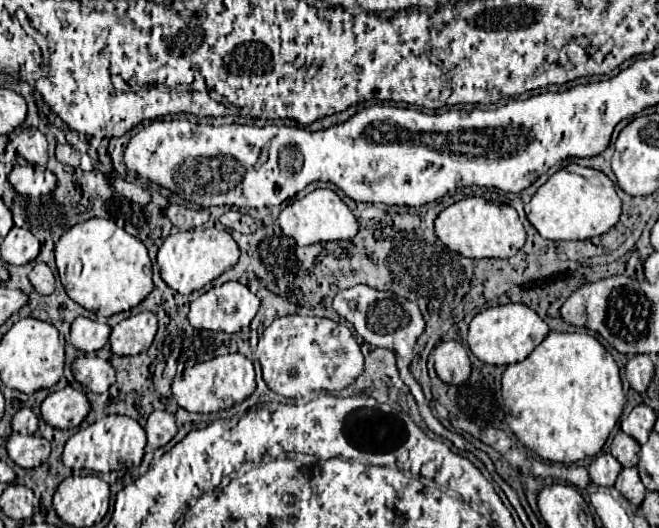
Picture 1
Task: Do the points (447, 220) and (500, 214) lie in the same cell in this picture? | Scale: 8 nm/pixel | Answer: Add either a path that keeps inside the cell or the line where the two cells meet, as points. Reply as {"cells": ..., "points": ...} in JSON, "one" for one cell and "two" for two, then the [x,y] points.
{"cells":"one","points":[[473,222]]}

